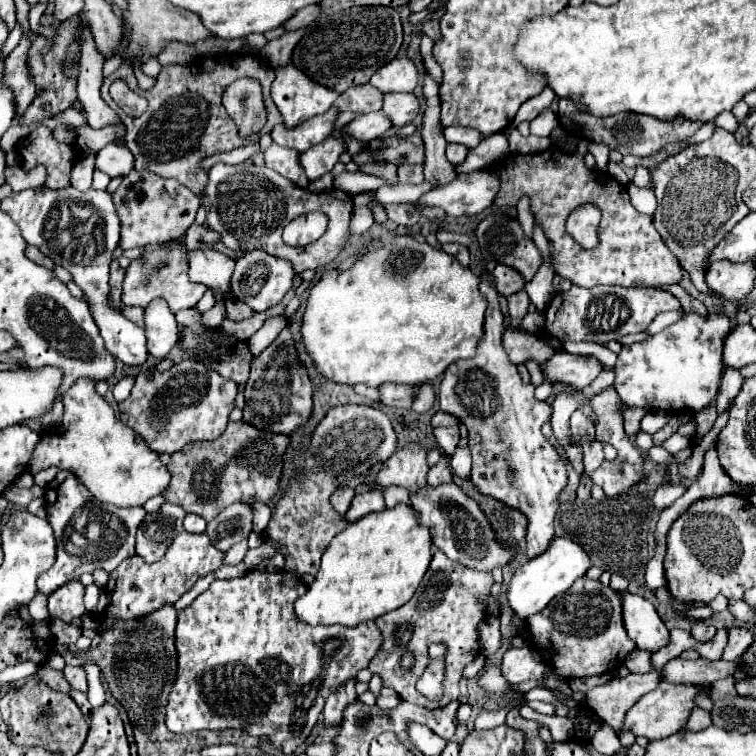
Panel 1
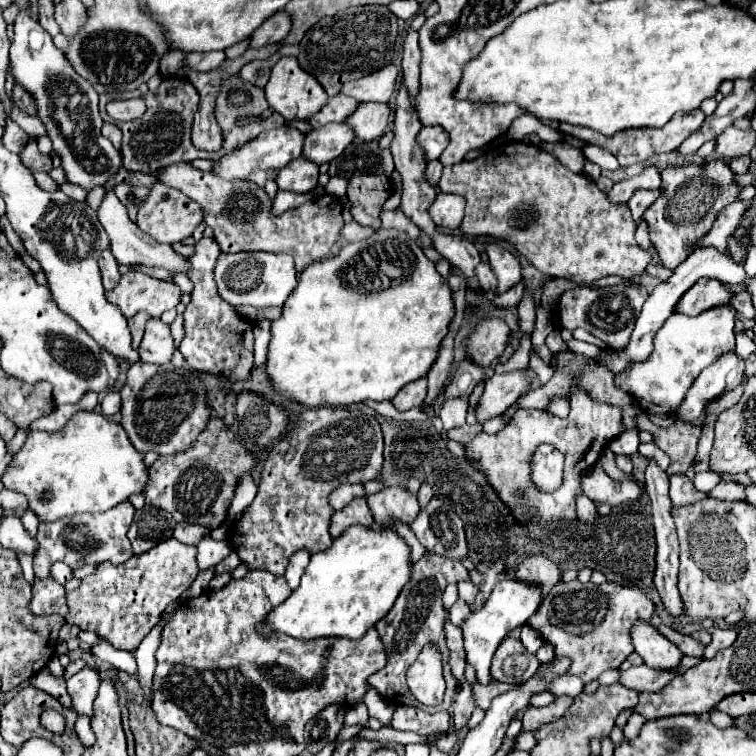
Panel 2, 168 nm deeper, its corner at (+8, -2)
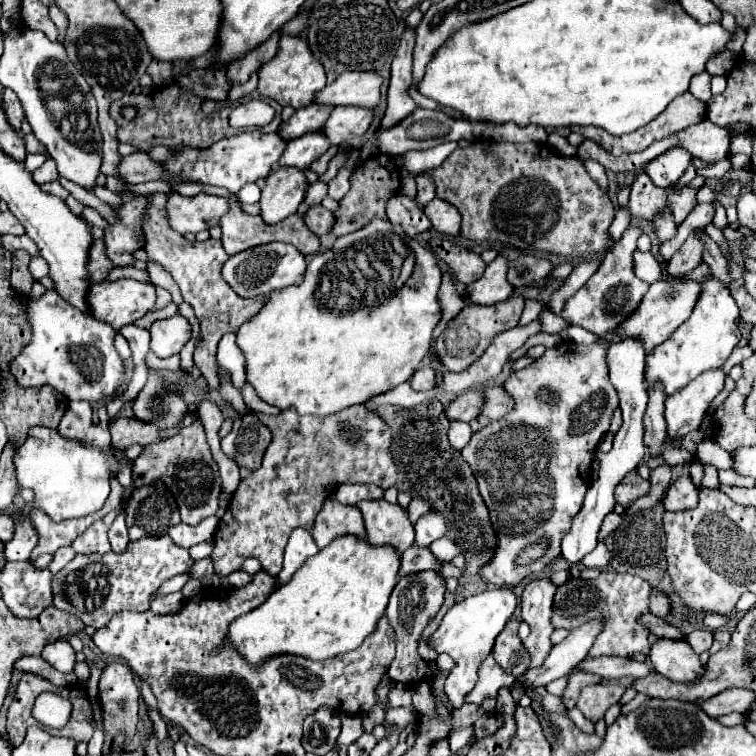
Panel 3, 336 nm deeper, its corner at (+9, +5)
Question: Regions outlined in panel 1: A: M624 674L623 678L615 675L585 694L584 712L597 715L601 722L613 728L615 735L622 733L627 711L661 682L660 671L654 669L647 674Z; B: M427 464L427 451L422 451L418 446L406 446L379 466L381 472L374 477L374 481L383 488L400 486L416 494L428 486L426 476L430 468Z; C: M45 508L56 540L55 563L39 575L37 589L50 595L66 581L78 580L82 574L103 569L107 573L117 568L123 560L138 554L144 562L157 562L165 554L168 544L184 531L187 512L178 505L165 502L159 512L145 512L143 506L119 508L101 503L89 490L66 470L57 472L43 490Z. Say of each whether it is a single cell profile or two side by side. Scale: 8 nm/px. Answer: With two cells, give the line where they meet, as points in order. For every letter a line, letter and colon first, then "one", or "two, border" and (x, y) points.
A: one
B: one
C: two, border (147, 514), (141, 520), (135, 533), (134, 548), (136, 552)

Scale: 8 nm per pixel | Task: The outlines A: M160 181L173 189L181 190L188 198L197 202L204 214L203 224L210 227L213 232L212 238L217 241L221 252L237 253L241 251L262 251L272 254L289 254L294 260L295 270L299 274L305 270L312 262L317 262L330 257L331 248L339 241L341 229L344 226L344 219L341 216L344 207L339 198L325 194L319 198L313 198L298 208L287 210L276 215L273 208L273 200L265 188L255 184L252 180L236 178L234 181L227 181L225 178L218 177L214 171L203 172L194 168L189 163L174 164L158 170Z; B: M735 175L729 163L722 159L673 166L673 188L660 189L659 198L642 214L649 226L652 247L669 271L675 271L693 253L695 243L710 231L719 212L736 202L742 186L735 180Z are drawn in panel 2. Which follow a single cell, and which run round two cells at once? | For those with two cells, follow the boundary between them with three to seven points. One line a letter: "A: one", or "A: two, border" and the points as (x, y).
A: one
B: one

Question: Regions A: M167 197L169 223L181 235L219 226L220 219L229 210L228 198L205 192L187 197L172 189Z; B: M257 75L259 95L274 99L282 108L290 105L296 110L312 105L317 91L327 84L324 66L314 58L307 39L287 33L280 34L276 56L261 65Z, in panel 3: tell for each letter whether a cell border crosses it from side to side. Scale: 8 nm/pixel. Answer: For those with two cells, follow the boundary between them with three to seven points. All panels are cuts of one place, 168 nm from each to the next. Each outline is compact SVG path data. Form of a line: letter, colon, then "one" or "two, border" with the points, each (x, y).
A: one
B: one

